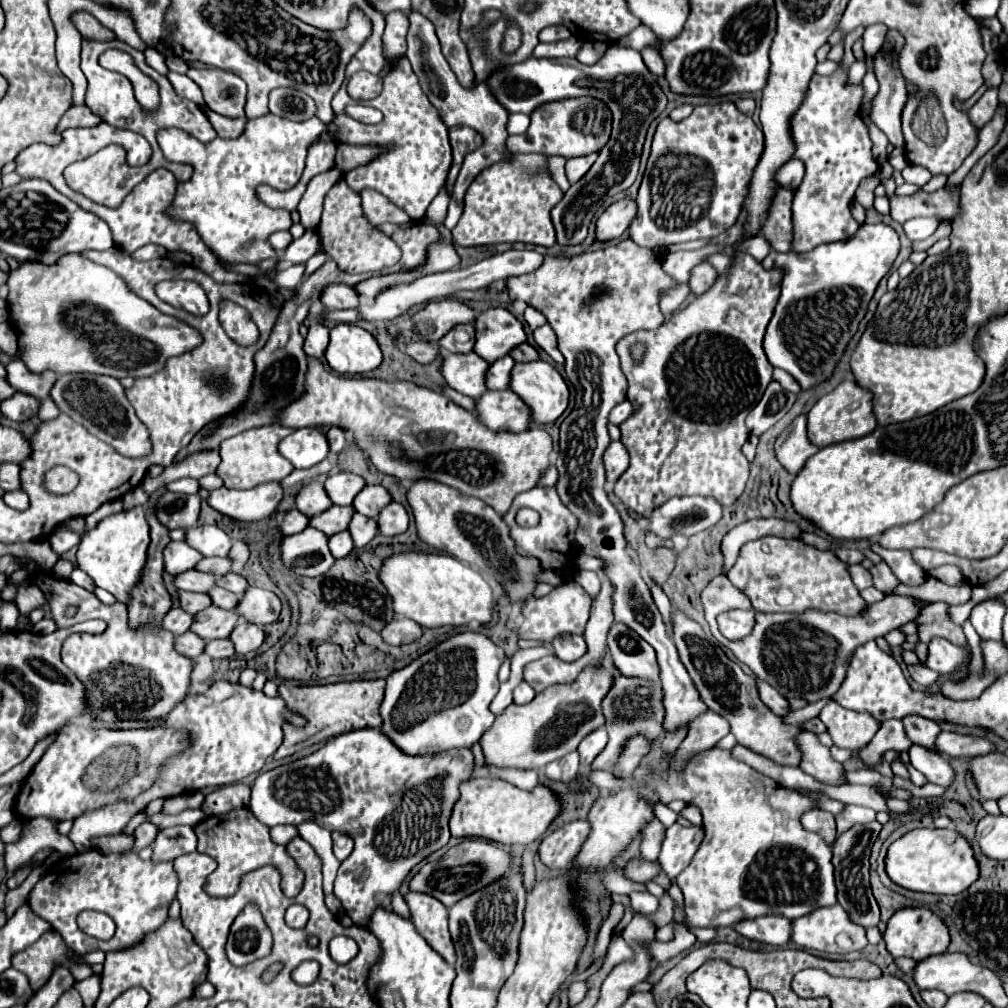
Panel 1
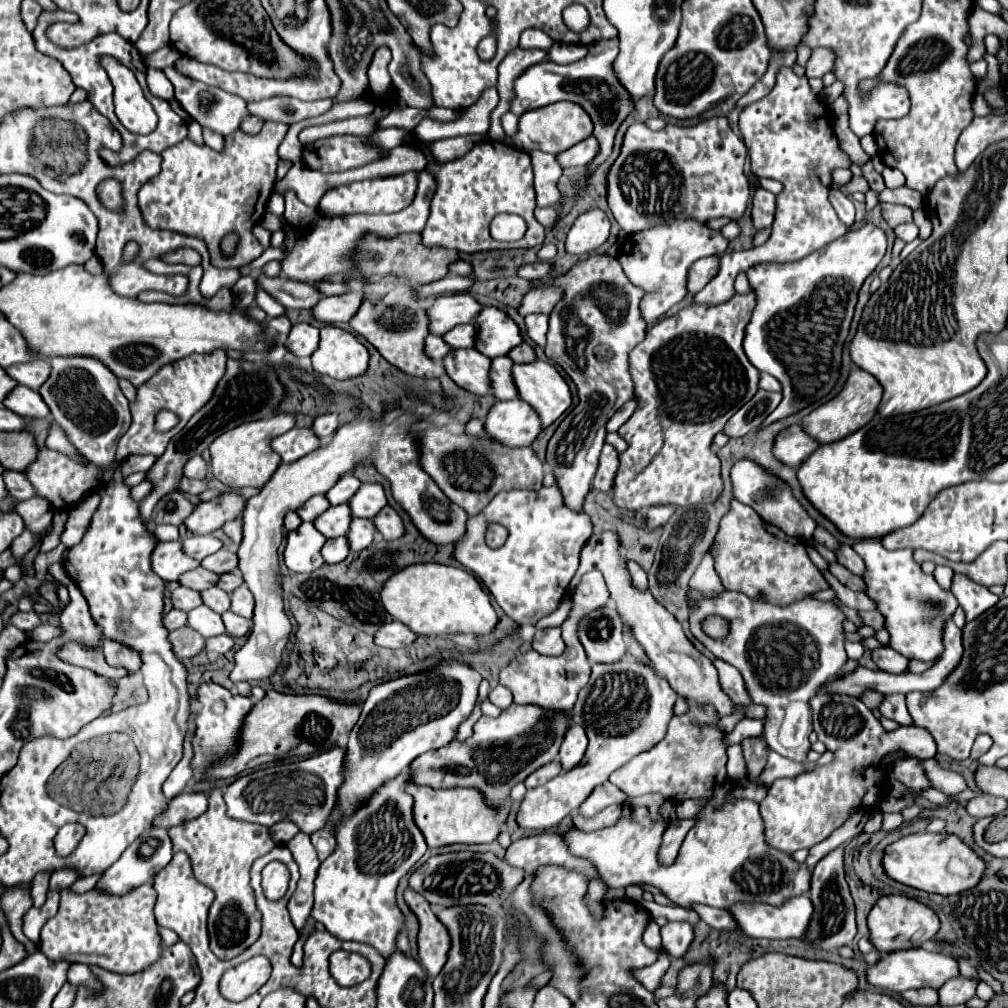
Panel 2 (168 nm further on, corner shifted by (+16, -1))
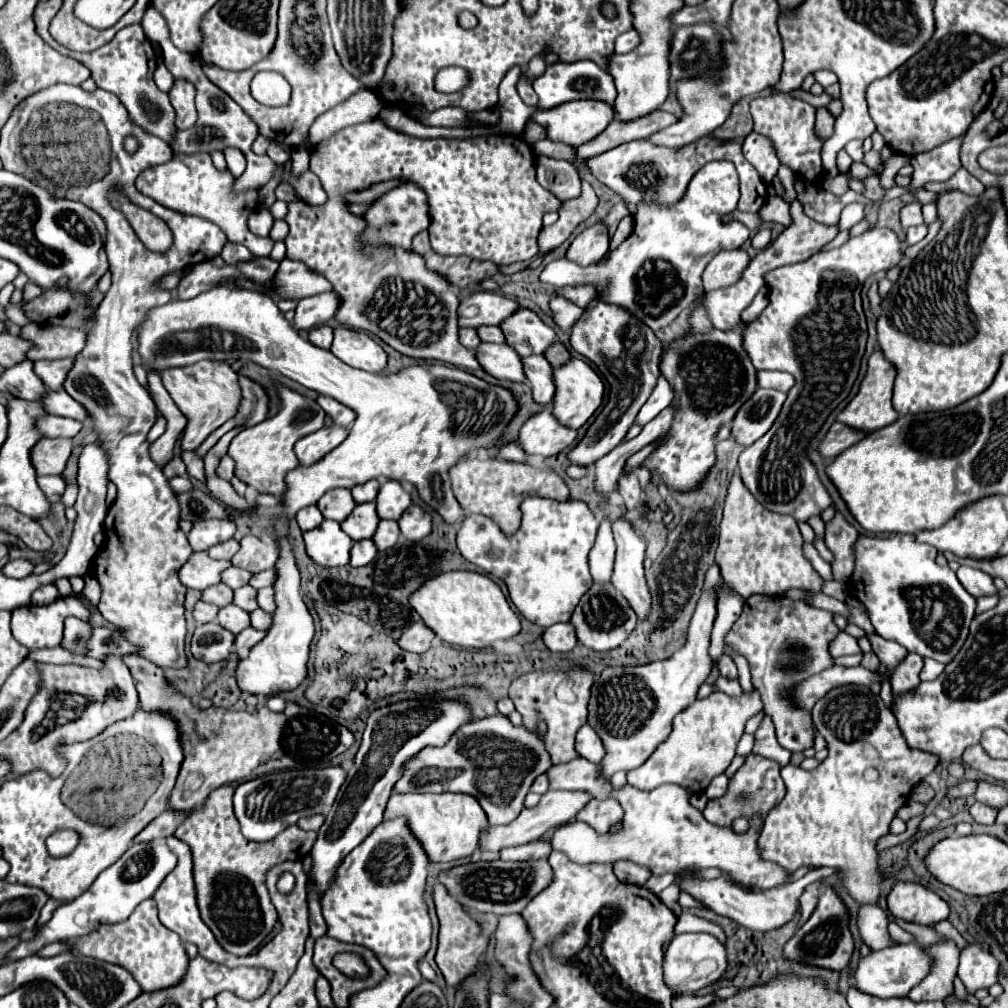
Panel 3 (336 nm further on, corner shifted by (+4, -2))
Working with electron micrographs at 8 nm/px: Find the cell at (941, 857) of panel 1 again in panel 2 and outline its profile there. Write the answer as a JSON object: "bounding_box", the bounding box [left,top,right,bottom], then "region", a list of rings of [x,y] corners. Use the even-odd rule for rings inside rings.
{"bounding_box":[884,833,984,895],"region":[[[950,833],[908,835],[892,843],[884,855],[884,869],[894,881],[940,895],[956,895],[960,891],[972,889],[974,883],[982,879],[984,867],[984,859],[980,859],[960,837]]]}

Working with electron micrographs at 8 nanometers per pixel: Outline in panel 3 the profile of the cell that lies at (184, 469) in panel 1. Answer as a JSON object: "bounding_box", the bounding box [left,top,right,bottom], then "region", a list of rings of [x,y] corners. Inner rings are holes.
{"bounding_box":[216,456,234,480],"region":[[[224,456],[224,458],[220,460],[220,464],[218,464],[218,468],[216,468],[216,474],[218,474],[220,478],[224,478],[224,480],[230,480],[230,478],[234,476],[234,462],[232,462],[230,456]]]}

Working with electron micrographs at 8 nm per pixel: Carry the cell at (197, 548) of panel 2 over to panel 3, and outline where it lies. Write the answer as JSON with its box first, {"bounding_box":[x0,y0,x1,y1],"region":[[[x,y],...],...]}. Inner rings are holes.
{"bounding_box":[208,540,238,560],"region":[[[228,540],[228,542],[220,542],[212,548],[208,548],[208,556],[212,556],[214,560],[230,560],[236,552],[238,552],[238,542],[236,540]]]}

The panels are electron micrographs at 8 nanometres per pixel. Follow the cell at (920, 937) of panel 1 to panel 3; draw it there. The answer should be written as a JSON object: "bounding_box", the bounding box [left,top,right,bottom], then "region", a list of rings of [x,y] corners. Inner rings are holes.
{"bounding_box":[888,884,948,926],"region":[[[896,884],[888,894],[888,912],[898,920],[908,920],[922,926],[934,926],[948,920],[948,904],[918,884]]]}

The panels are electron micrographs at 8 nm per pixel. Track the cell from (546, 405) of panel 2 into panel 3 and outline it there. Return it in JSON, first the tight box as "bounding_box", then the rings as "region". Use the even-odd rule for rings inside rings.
{"bounding_box":[552,358,604,430],"region":[[[572,358],[562,368],[554,368],[552,380],[554,380],[554,386],[556,386],[554,400],[552,400],[552,404],[554,404],[552,414],[566,428],[578,430],[596,412],[596,408],[602,404],[604,384],[602,384],[600,376],[592,370],[592,366],[584,358]]]}

